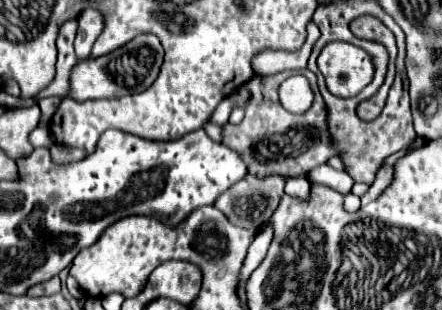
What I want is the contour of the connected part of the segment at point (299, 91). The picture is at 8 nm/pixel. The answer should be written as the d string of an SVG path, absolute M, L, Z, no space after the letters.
M304 75L288 77L280 90L280 103L286 111L304 113L312 103L312 91L310 91L308 79Z

